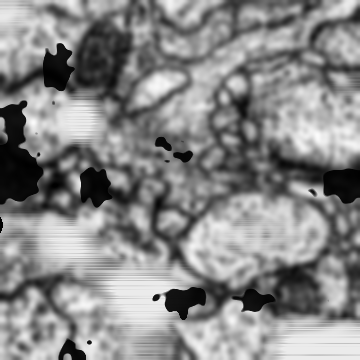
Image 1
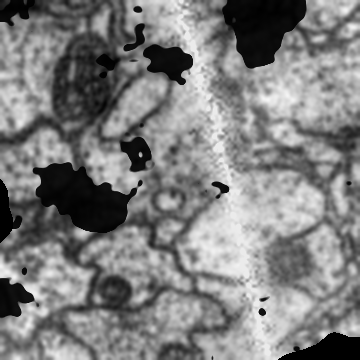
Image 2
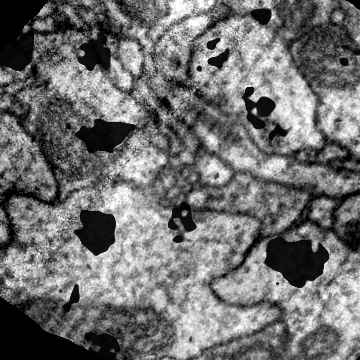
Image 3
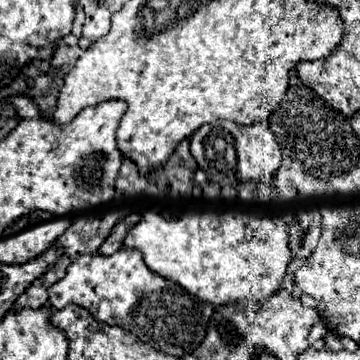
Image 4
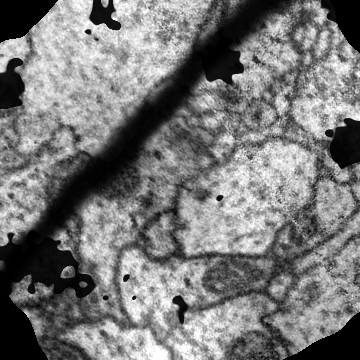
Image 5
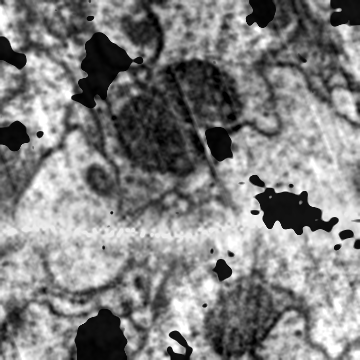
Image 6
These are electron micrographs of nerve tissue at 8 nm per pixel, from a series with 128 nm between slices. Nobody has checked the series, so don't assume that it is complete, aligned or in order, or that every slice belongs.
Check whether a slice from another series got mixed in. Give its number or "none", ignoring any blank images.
none

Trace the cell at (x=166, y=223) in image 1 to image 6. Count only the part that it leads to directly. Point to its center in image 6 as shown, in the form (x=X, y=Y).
(x=79, y=116)

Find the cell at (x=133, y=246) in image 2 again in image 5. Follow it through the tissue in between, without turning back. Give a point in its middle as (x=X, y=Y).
(x=157, y=292)

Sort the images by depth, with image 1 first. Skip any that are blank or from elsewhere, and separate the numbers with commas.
1, 2, 5, 6, 4, 3

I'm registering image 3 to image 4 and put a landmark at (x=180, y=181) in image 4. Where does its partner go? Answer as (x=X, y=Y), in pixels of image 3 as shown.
(x=205, y=198)

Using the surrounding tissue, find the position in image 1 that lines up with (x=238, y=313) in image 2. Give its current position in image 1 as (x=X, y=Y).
(x=219, y=319)

